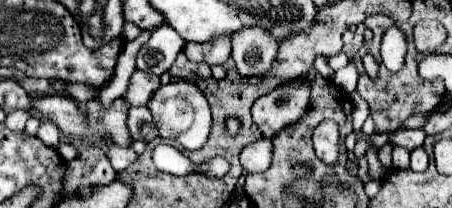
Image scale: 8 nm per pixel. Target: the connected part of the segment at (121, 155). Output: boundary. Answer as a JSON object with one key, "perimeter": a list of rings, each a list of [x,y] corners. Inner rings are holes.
{"perimeter":[[[107,143],[107,157],[109,157],[115,171],[123,171],[125,167],[129,167],[135,161],[135,159],[131,159],[129,149],[123,149],[123,147],[113,145],[113,143]]]}

